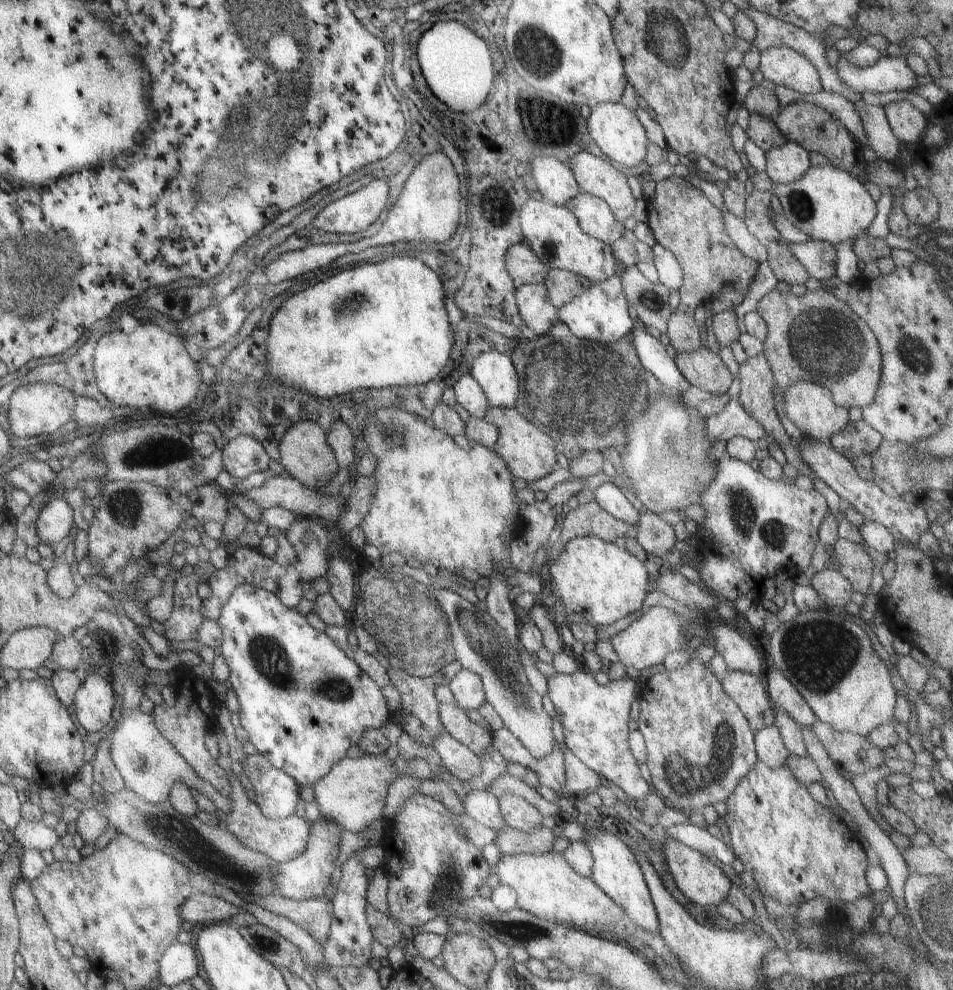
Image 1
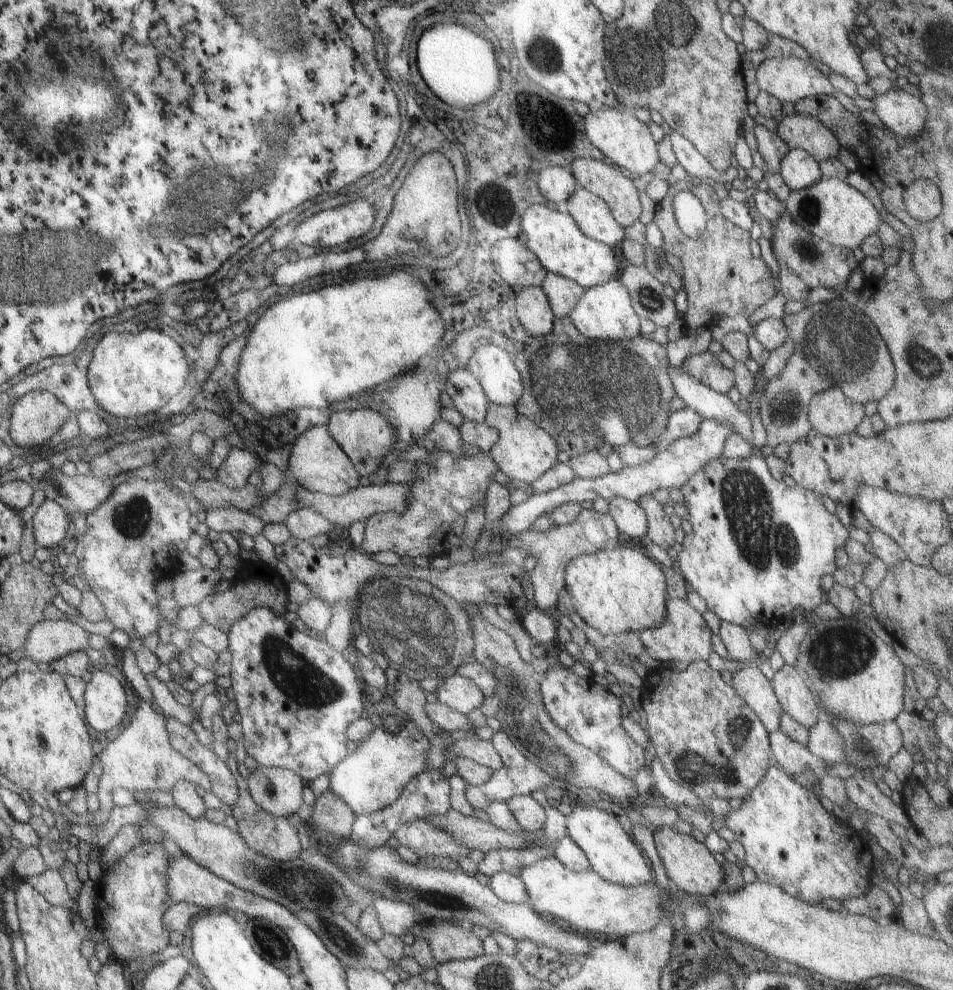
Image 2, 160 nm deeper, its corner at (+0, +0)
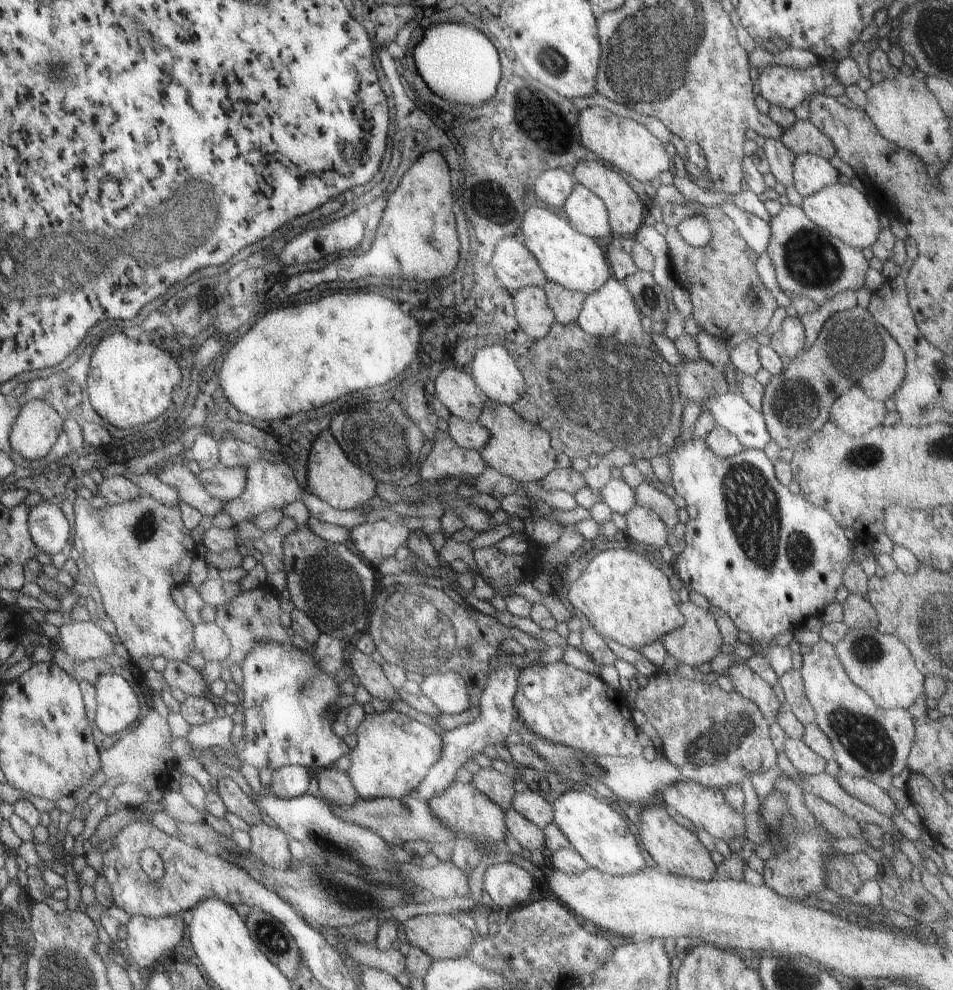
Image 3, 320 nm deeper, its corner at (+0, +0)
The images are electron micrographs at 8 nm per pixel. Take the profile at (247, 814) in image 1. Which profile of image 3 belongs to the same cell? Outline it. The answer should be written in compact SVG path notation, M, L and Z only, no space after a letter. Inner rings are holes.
M261 822L250 825L247 833L251 839L249 853L268 867L282 871L288 868L292 858L288 851L289 838L281 829Z

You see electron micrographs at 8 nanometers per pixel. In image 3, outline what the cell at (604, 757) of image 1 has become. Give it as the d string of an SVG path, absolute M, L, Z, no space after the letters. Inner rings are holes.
M562 660L522 668L512 696L514 714L540 739L594 755L641 755L636 727L623 693L611 689L599 676L573 668Z

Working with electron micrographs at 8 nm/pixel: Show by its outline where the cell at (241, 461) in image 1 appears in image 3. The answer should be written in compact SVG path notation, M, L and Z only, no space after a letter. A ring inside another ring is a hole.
M217 463L213 468L200 469L196 476L209 496L224 503L236 499L244 489L243 467L224 467Z

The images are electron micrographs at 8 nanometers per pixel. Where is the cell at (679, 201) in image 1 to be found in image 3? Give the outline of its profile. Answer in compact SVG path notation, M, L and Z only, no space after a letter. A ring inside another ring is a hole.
M693 199L687 201L688 204L683 205L665 203L660 206L661 222L666 226L663 236L675 273L674 283L688 292L697 328L725 342L739 330L751 336L763 334L777 306L755 272L756 252L745 244L719 206L700 205ZM691 215L702 215L710 226L710 239L703 246L689 246L677 234L676 224Z

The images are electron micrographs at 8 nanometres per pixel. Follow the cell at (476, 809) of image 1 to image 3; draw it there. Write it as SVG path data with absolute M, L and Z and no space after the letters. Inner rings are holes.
M511 808L503 811L503 814L503 824L506 826L508 836L511 836L519 846L530 852L539 850L546 854L544 834L540 828L537 828L531 821L525 820Z

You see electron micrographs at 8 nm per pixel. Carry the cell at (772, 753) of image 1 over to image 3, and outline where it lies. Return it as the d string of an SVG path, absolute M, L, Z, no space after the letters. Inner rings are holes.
M785 737L782 752L799 775L814 775L824 769L826 760L809 750L800 738Z

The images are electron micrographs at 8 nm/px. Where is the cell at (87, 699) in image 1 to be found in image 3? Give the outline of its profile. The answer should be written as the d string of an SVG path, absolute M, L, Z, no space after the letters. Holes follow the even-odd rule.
M100 674L93 686L96 711L92 722L104 735L119 734L139 718L139 702L126 678Z

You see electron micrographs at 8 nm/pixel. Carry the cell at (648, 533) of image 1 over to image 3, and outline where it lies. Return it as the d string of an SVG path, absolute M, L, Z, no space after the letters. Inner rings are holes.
M641 483L632 489L636 504L654 512L663 521L668 533L671 533L678 522L677 507L673 501L647 483Z

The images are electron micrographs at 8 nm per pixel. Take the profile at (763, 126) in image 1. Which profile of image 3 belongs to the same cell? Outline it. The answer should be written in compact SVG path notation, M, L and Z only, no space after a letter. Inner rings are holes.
M764 139L762 151L768 162L768 172L772 174L771 178L775 178L785 187L791 186L793 161L796 159L796 154L775 139Z

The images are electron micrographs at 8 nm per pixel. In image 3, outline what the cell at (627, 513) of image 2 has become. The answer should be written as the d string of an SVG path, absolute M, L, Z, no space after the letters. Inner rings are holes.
M633 505L624 515L625 534L639 544L661 548L667 542L668 530L663 521L651 510Z

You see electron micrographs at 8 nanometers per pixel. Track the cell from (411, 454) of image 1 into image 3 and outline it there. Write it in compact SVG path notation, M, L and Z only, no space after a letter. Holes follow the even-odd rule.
M385 520L363 522L348 529L347 544L373 567L384 558L393 557L399 547L406 546L408 530L403 524L390 524Z

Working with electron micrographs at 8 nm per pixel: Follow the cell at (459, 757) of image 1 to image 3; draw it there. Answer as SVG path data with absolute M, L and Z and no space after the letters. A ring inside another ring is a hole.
M492 768L481 769L473 774L469 782L482 795L488 796L499 808L506 811L510 808L514 780L506 773L500 773Z

